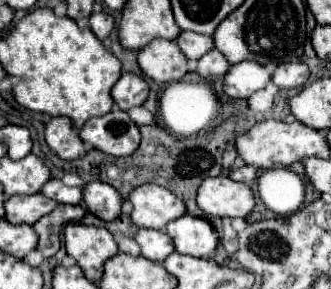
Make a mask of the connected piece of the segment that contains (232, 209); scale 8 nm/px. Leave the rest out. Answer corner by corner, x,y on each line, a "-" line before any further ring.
216,176
204,178
196,202
208,216
246,218
254,208
254,194
246,184
234,182
228,176

